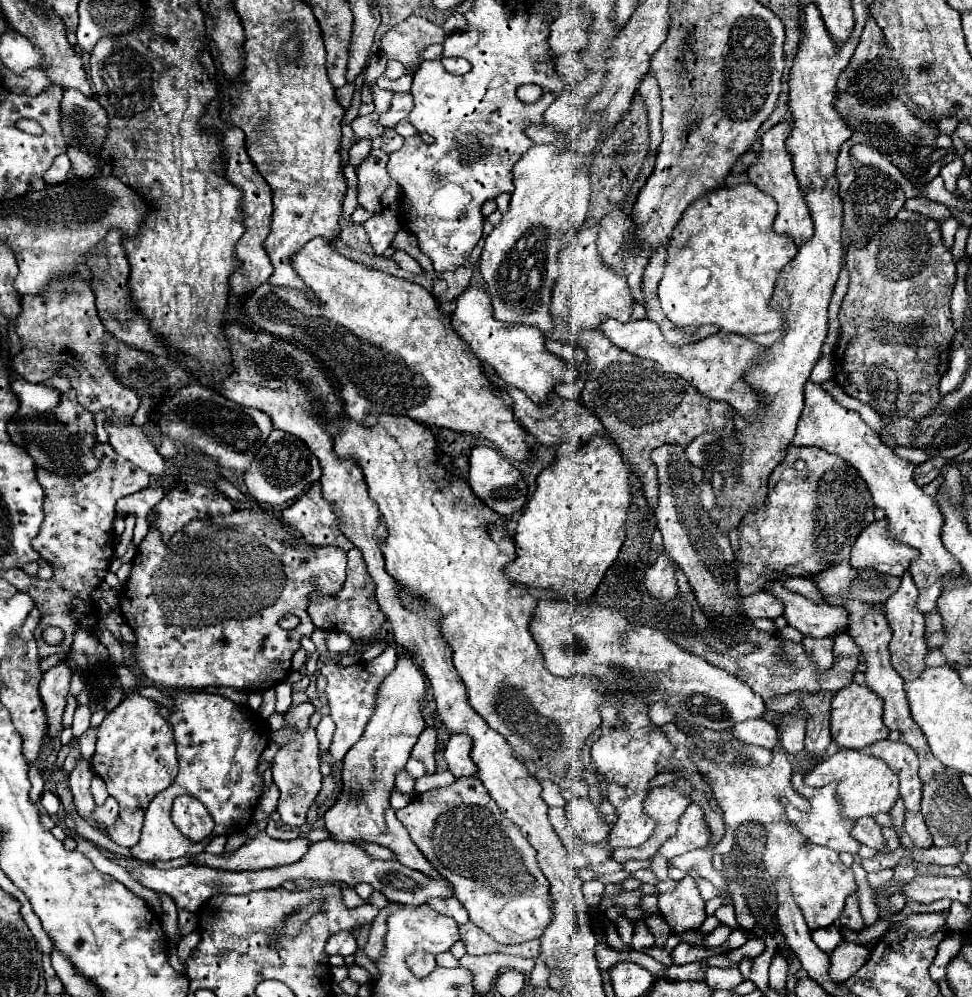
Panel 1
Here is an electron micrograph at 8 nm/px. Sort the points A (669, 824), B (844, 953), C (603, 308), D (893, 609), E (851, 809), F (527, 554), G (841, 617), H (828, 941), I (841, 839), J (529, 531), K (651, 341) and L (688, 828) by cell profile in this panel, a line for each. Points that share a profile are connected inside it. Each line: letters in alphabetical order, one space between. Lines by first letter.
A
B
C
D
E
F J
G
H
I
K
L

